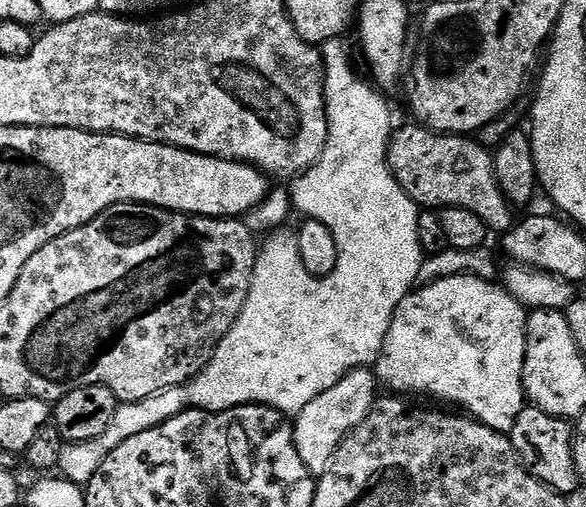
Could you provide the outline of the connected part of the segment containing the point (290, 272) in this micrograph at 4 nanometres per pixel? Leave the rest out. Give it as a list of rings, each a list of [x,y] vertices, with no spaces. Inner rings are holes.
[[[343,39],[328,40],[322,46],[324,101],[328,111],[328,141],[318,158],[318,162],[314,162],[314,166],[310,166],[305,172],[301,172],[290,184],[293,209],[299,215],[301,212],[301,217],[320,220],[326,226],[330,226],[330,234],[334,234],[334,242],[338,242],[338,266],[334,266],[334,274],[321,277],[312,276],[310,270],[306,270],[306,266],[302,266],[302,254],[298,254],[298,246],[294,242],[268,244],[265,248],[263,245],[256,254],[254,274],[250,282],[250,290],[246,294],[246,306],[242,306],[242,314],[238,314],[238,322],[234,322],[230,334],[226,334],[226,338],[222,338],[222,342],[214,350],[214,354],[206,367],[193,380],[187,380],[178,386],[170,386],[158,394],[150,394],[150,398],[142,398],[138,402],[130,402],[129,404],[117,403],[114,418],[110,418],[110,426],[106,426],[106,430],[102,430],[102,434],[98,434],[98,438],[90,438],[86,442],[66,442],[62,446],[62,454],[58,454],[58,462],[56,463],[59,475],[63,479],[68,480],[71,484],[87,486],[90,478],[94,478],[98,466],[102,466],[102,462],[106,462],[106,458],[110,454],[114,454],[114,450],[118,450],[118,446],[122,446],[122,442],[126,442],[126,438],[134,438],[146,430],[154,430],[154,426],[162,426],[162,422],[170,422],[170,418],[188,412],[192,408],[198,408],[205,412],[225,412],[231,408],[241,408],[243,404],[264,404],[267,408],[277,408],[279,412],[284,413],[289,418],[295,417],[297,412],[301,412],[306,406],[310,406],[310,402],[314,402],[314,398],[318,398],[318,394],[326,394],[326,390],[330,390],[330,386],[338,386],[338,382],[342,382],[342,378],[346,378],[346,374],[350,374],[355,368],[367,368],[375,365],[376,361],[380,359],[380,351],[384,348],[392,316],[403,300],[414,291],[414,285],[417,283],[415,280],[420,276],[420,267],[423,266],[424,260],[426,261],[426,254],[422,250],[418,238],[418,218],[422,209],[420,205],[408,197],[406,190],[402,190],[402,186],[396,181],[396,175],[393,174],[392,168],[388,165],[388,142],[391,140],[394,131],[392,112],[388,109],[388,100],[380,93],[383,91],[375,83],[369,82],[367,84],[356,73],[356,68],[352,65],[352,56],[348,53],[348,48],[344,43]]]

